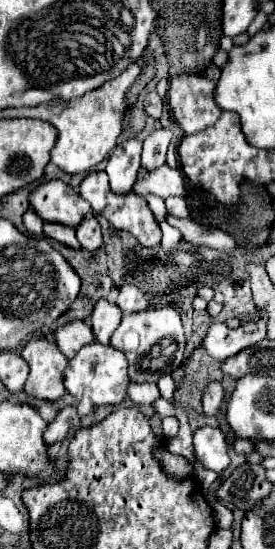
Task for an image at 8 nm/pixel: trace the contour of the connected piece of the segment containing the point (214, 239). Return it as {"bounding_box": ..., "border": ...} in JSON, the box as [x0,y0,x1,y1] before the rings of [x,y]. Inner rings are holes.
{"bounding_box":[166,213,236,251],"border":[[[166,213],[166,221],[176,227],[182,237],[188,241],[199,246],[214,247],[214,249],[220,249],[220,251],[232,251],[236,247],[232,235],[220,231],[220,229],[204,229],[200,225],[196,225],[192,219],[178,219],[170,213]]]}

